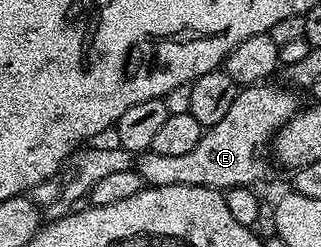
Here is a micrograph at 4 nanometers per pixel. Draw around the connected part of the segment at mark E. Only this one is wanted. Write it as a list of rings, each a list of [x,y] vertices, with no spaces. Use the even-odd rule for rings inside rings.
[[[263,82],[243,87],[236,94],[236,99],[232,101],[232,107],[226,111],[224,118],[220,118],[220,122],[216,122],[216,126],[205,129],[200,138],[200,142],[196,142],[196,146],[192,146],[192,150],[188,150],[188,154],[156,154],[153,150],[141,153],[136,160],[136,171],[140,174],[143,185],[152,188],[155,188],[156,186],[208,186],[209,188],[216,188],[219,190],[228,188],[248,188],[257,185],[257,180],[262,180],[266,176],[266,156],[268,160],[268,149],[271,147],[274,139],[274,133],[286,125],[287,122],[300,110],[300,103],[298,104],[297,98],[294,97],[297,95],[295,95],[289,87],[281,87],[282,88],[277,88],[277,86],[274,85],[274,82]]]

